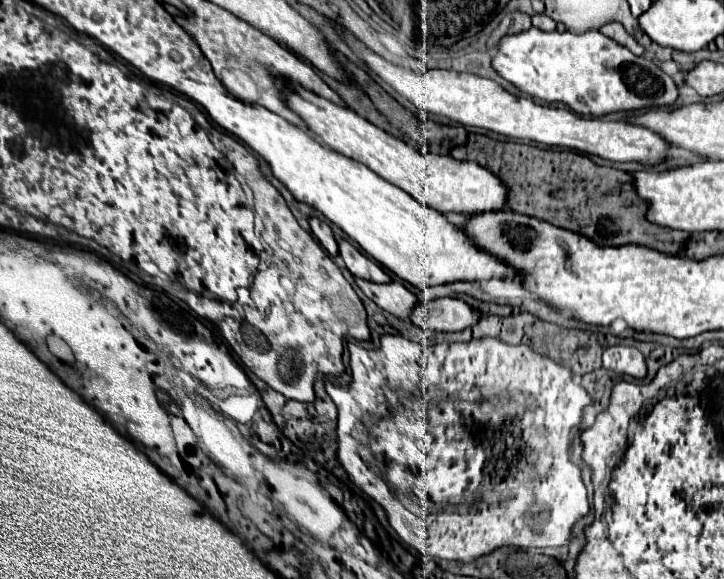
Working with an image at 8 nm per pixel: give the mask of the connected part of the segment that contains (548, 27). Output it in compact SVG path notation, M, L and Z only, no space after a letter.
M533 15L531 21L533 21L533 27L537 27L537 29L543 29L543 31L553 31L555 29L555 21L547 15Z

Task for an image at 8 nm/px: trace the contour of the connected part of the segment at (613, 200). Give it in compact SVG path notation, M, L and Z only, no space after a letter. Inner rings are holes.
M469 135L467 145L461 145L451 151L451 155L457 161L475 161L481 167L489 169L491 173L497 173L509 187L509 205L513 211L537 217L541 221L547 221L555 227L579 233L595 241L599 247L621 247L621 245L643 245L651 247L663 253L671 255L683 255L683 249L687 247L687 241L691 233L687 231L673 231L661 225L655 225L647 221L647 205L645 201L637 195L633 189L633 177L625 171L613 169L613 167L601 167L595 165L589 157L573 153L573 151L543 151L533 145L523 145L523 143L513 143L513 141L497 141L487 135Z

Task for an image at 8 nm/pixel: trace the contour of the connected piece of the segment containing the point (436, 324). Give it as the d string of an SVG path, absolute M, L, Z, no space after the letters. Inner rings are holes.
M423 299L409 315L409 319L421 327L423 331L443 331L443 333L455 333L471 327L475 321L479 321L477 309L469 307L461 299L435 299L427 301Z

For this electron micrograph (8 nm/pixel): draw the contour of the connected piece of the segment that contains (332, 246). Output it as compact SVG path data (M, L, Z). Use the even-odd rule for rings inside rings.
M311 217L309 223L311 223L311 231L313 231L313 235L319 239L321 247L323 247L329 255L337 257L337 255L339 255L339 249L337 249L337 243L335 243L335 239L333 239L333 231L329 229L329 225L327 225L325 221L317 219L317 217Z

